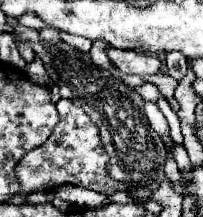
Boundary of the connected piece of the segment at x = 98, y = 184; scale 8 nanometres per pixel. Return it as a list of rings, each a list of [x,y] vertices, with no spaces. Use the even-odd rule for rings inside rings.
[[[62,98],[56,104],[60,122],[56,124],[52,136],[36,150],[26,152],[26,156],[16,164],[16,176],[20,182],[20,196],[28,196],[32,192],[54,192],[64,184],[82,186],[88,190],[102,192],[106,196],[124,190],[128,192],[128,184],[114,180],[108,174],[108,152],[100,140],[100,130],[92,124],[90,116],[72,100]]]

